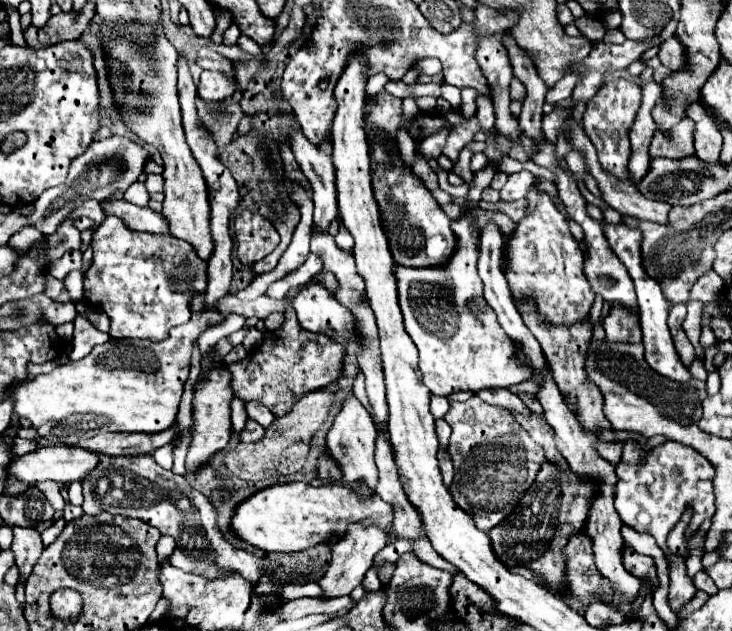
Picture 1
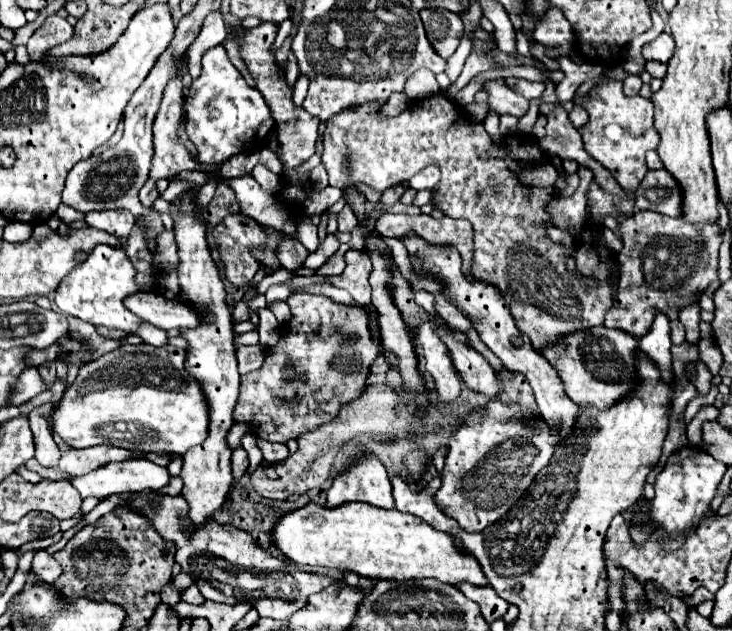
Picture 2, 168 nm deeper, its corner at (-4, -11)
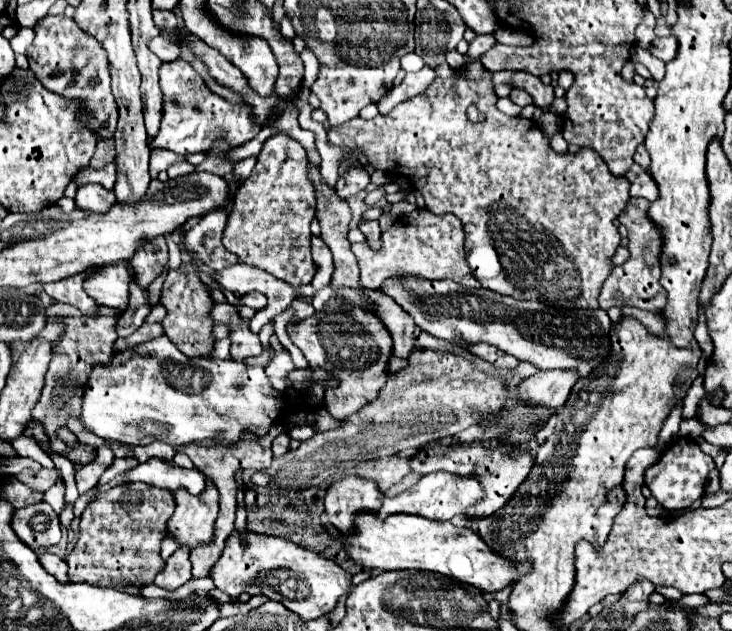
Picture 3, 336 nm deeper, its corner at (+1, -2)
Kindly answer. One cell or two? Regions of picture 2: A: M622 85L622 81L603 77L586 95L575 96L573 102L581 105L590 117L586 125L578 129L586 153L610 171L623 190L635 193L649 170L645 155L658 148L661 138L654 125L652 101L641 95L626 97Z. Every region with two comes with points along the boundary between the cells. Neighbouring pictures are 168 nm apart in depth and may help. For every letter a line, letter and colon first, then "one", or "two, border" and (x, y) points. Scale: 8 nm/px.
A: one

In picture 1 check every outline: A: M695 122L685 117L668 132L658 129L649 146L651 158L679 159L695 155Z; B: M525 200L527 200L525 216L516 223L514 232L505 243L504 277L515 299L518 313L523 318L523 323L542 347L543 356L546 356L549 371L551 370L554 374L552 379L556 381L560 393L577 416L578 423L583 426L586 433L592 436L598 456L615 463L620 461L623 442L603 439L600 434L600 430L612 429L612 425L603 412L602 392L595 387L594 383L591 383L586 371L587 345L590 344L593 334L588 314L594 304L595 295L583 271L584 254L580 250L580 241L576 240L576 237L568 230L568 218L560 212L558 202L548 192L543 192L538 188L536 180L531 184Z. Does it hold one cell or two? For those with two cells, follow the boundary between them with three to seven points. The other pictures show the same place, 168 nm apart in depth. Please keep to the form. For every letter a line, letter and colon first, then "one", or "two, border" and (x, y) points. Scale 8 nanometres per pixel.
A: one
B: two, border (515, 301), (529, 300), (535, 313), (547, 324), (571, 326), (587, 320)

